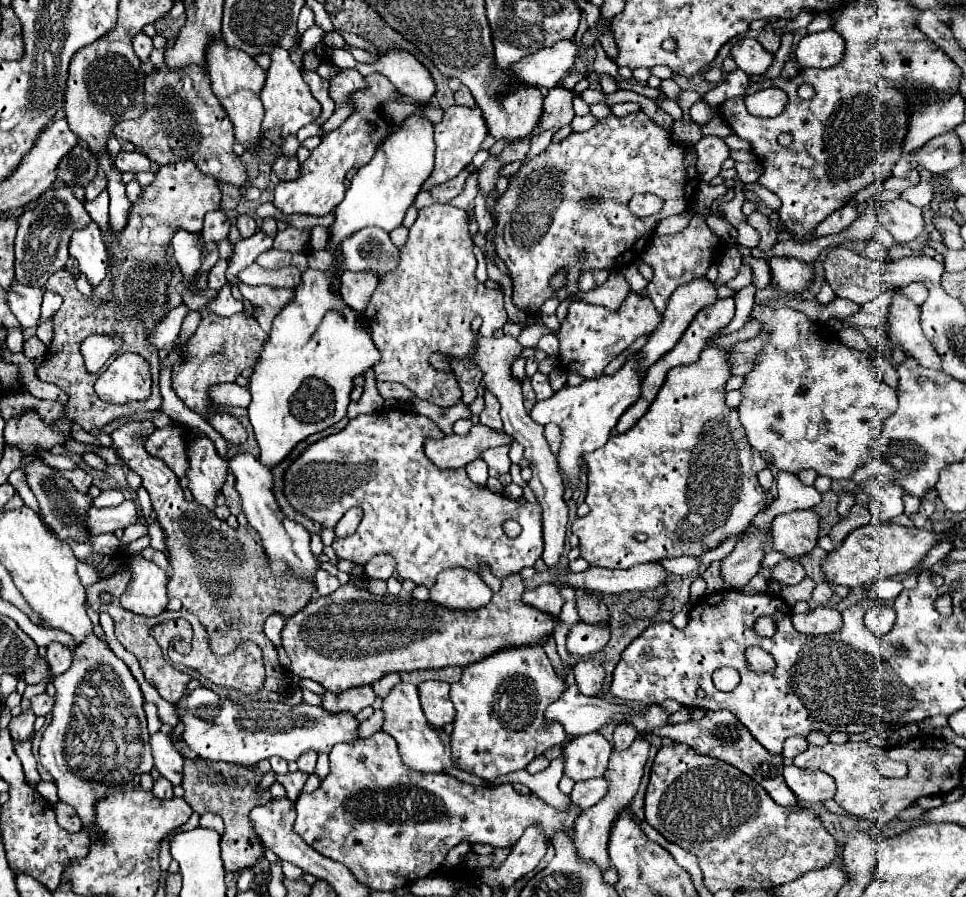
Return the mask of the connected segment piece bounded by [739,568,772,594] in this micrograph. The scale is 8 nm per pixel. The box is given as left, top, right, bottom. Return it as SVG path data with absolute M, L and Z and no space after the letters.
M761 568L759 573L739 591L745 594L764 593L768 590L767 583L771 579L772 568Z

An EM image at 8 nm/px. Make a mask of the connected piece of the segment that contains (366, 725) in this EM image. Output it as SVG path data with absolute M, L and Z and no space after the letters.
M377 709L367 721L363 721L361 737L369 737L371 733L377 733L377 731L383 731L383 711L381 709Z

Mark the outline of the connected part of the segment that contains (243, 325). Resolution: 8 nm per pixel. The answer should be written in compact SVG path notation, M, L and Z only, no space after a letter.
M243 311L231 317L203 313L201 325L185 347L185 363L173 369L173 389L187 407L197 411L199 415L205 415L209 407L207 389L215 383L231 383L235 381L239 371L253 367L265 339L267 333L259 327L253 315L247 315Z

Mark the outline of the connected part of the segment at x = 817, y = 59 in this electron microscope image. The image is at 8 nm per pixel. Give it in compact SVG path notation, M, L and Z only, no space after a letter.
M833 29L805 35L795 49L795 59L799 61L799 65L815 69L835 67L843 59L843 55L845 41Z

